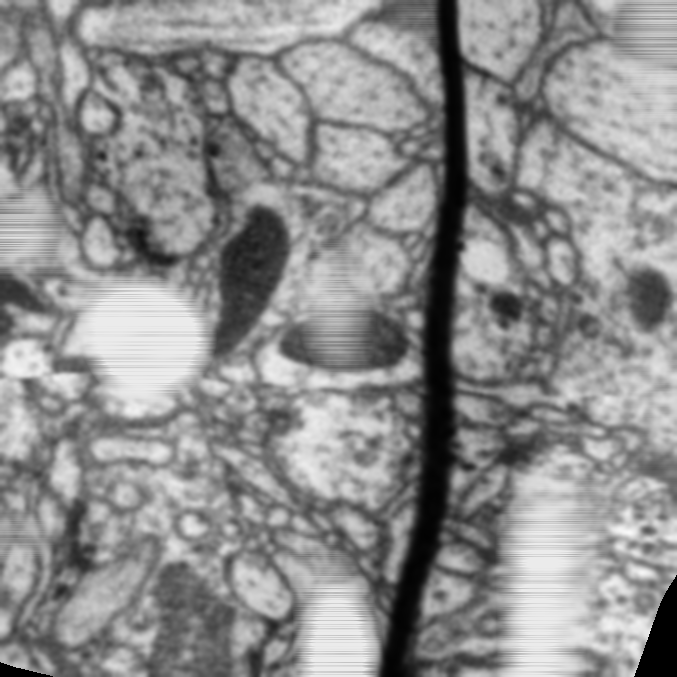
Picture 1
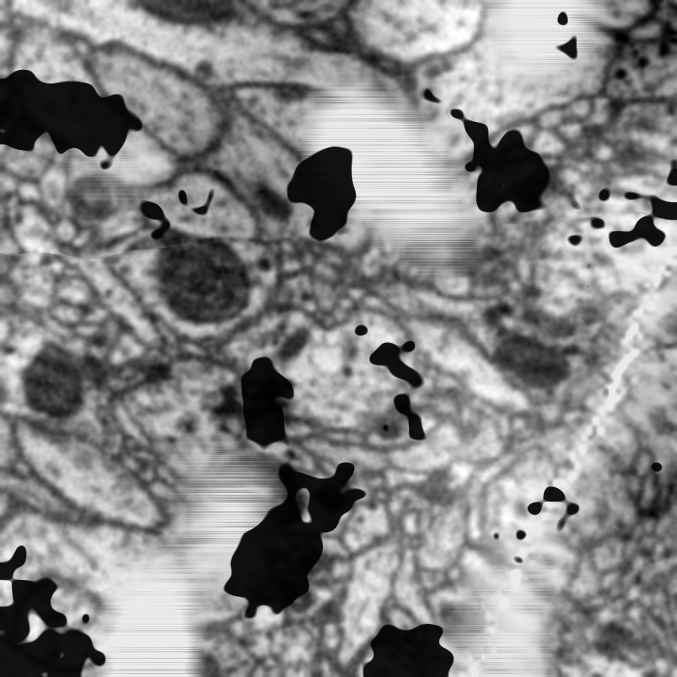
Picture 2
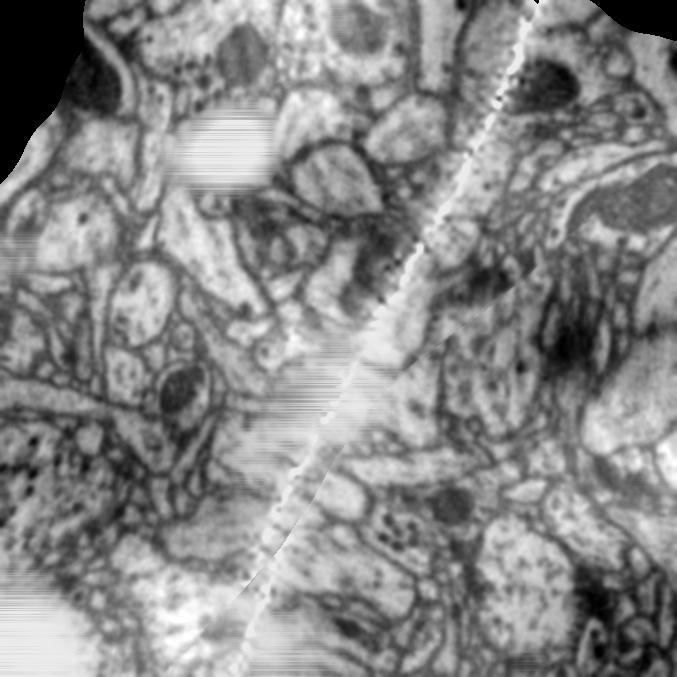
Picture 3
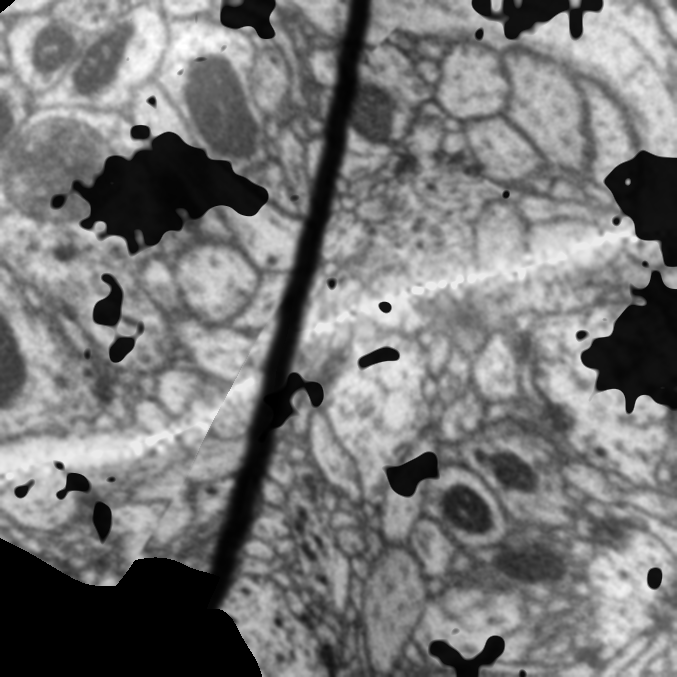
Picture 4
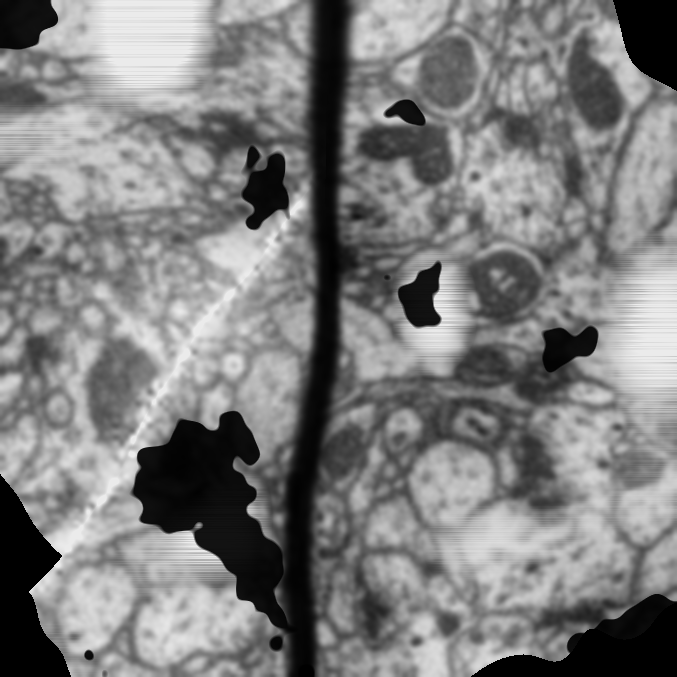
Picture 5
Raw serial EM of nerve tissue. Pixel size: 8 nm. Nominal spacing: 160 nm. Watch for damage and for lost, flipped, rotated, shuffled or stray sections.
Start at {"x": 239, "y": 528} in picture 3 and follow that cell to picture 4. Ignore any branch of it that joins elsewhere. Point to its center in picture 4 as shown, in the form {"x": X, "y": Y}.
{"x": 390, "y": 602}

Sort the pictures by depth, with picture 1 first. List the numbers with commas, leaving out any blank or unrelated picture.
1, 4, 3, 2, 5

